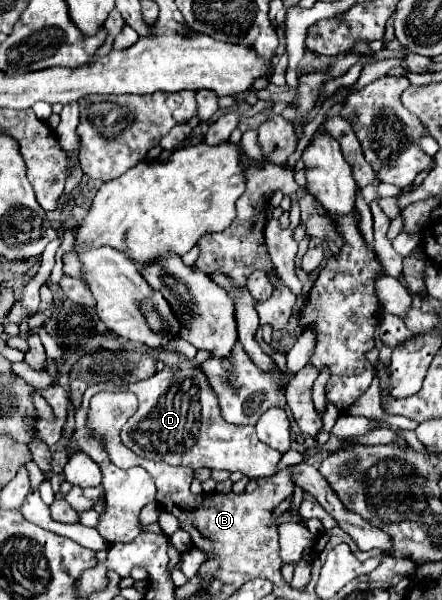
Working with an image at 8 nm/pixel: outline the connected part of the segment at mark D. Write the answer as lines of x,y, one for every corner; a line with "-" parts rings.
165,368
151,378
135,382
131,390
139,398
139,406
135,416
121,428
121,442
137,452
137,456
189,466
193,470
201,466
227,472
239,470
249,478
275,474
281,454
261,444
253,426
231,426
223,422
215,394
211,394
211,386
207,386
207,378
203,378
199,368

